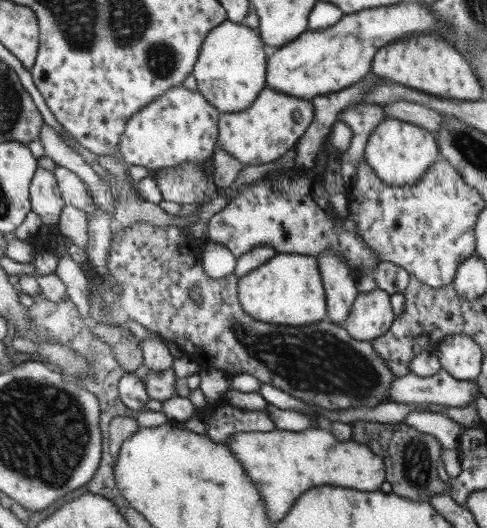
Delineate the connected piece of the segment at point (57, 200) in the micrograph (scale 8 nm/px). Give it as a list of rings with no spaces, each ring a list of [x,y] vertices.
[[[39,166],[34,182],[30,185],[32,211],[41,216],[44,225],[58,227],[66,200],[54,171]]]

